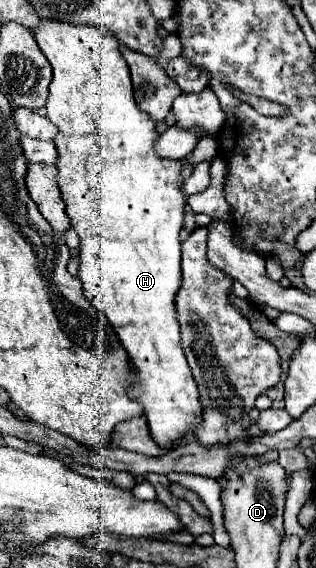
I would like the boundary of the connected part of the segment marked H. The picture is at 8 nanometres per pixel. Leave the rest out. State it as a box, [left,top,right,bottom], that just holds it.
[34,21,202,447]

